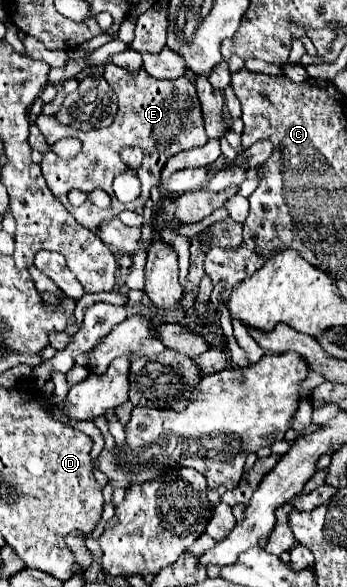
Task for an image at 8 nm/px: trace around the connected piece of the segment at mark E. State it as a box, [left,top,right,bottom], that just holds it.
[37,65,209,231]

